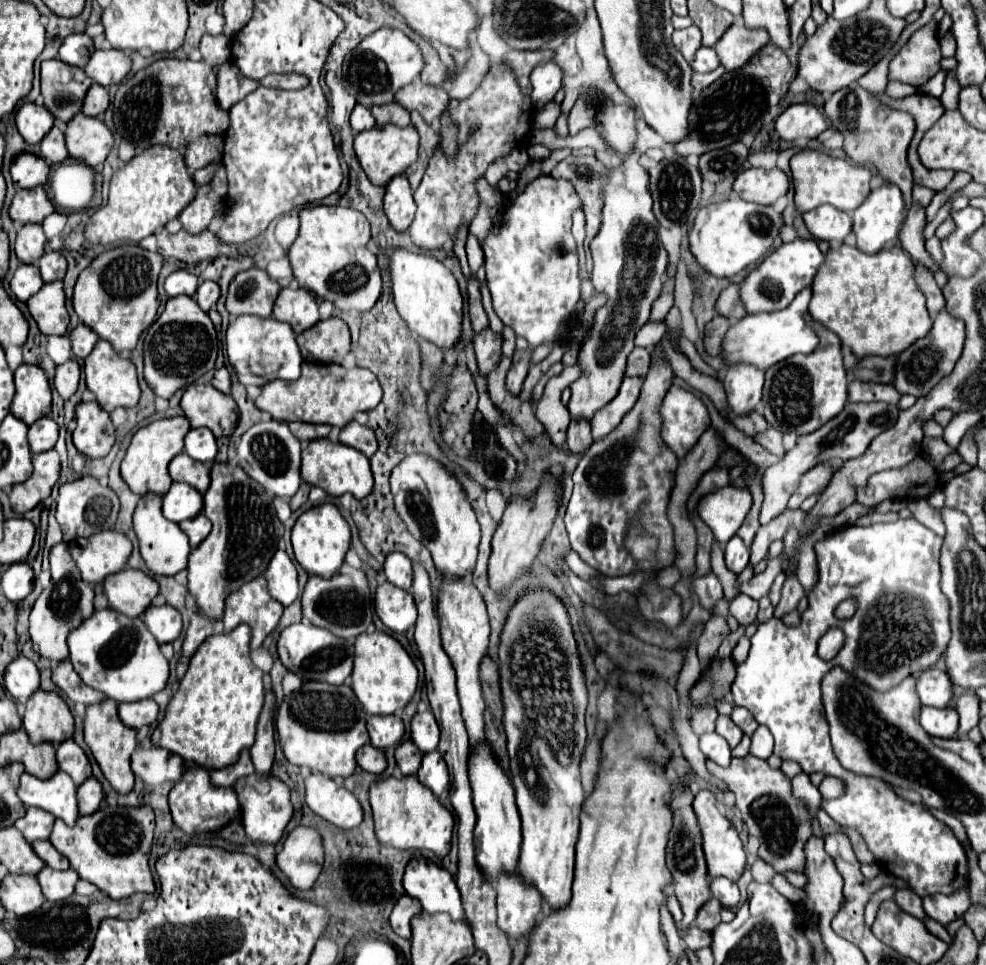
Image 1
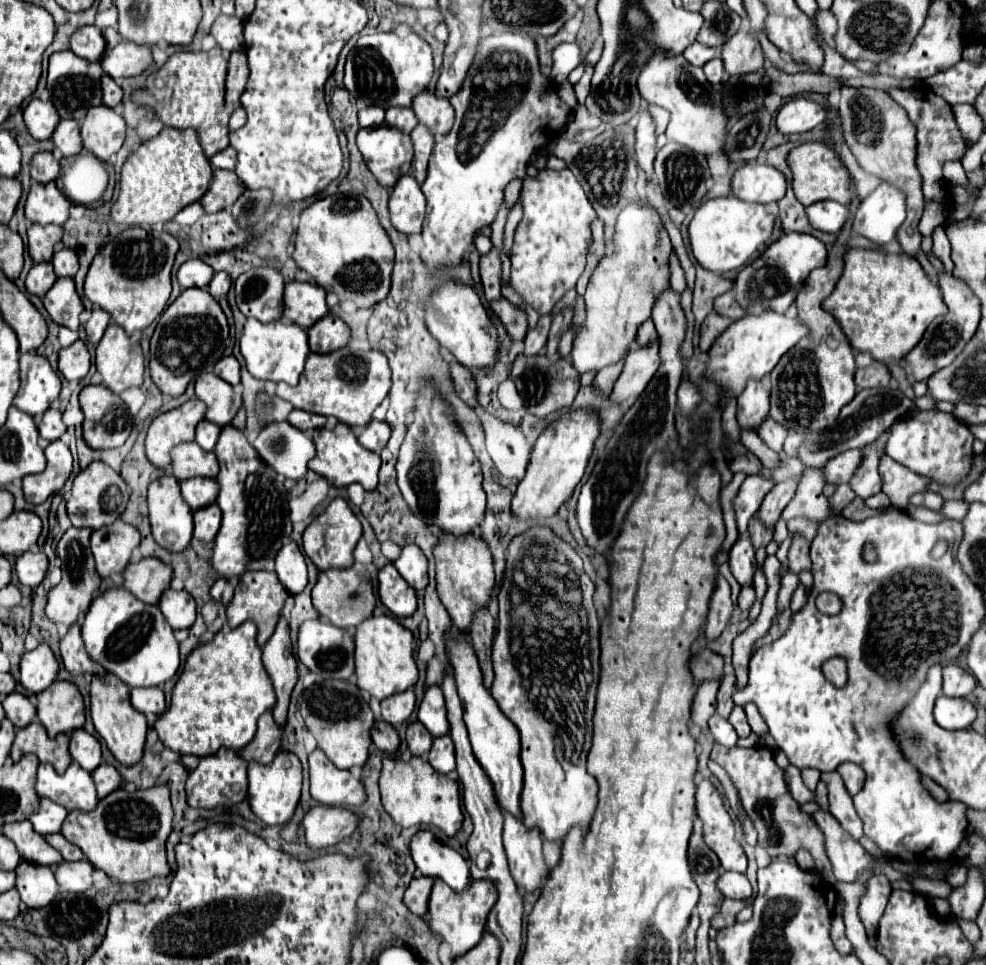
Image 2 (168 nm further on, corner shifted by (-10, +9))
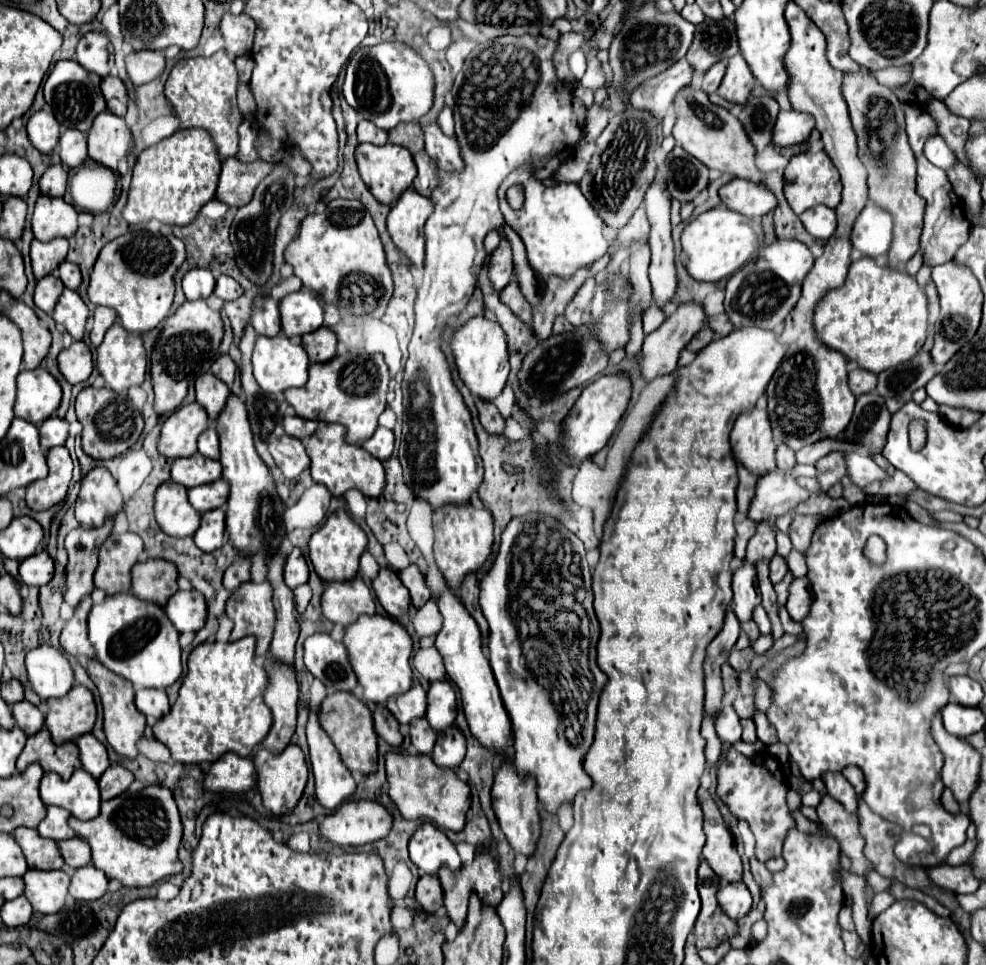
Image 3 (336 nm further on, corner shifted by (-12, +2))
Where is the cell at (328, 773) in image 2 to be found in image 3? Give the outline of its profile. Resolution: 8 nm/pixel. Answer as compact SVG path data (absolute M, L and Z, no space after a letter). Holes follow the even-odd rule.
M310 706L308 714L308 724L306 724L306 736L308 736L308 746L310 746L310 760L312 760L312 774L314 774L314 784L316 784L316 798L322 806L326 808L336 808L344 800L352 798L356 790L356 782L350 774L350 770L344 766L336 746L332 740L328 740L328 734L324 734L320 722L318 722L318 708Z

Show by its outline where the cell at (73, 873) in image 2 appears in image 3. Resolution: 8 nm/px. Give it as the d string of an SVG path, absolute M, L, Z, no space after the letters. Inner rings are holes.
M88 864L84 868L74 870L72 884L70 884L70 896L76 900L96 900L102 898L108 890L108 878L102 870Z

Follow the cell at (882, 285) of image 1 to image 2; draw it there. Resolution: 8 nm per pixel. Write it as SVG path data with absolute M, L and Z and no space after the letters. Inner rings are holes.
M876 249L846 251L842 277L822 307L836 317L856 351L868 351L882 363L902 359L922 339L926 327L946 313L938 285L928 279L914 257L904 251L886 253Z

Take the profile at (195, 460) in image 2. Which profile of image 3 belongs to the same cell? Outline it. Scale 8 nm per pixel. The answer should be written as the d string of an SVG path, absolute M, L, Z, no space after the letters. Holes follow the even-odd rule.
M196 452L188 458L176 458L172 464L172 480L186 488L214 482L220 476L222 476L220 462L204 458L204 456L200 456L200 452Z

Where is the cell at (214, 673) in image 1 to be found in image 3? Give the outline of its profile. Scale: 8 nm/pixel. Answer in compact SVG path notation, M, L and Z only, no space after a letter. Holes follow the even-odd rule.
M246 636L238 642L204 642L196 646L188 656L188 674L182 680L180 696L172 710L154 724L154 736L168 746L172 758L176 762L216 762L226 752L236 752L240 756L250 756L252 748L260 744L270 726L272 726L272 712L268 710L262 694L266 688L266 670L254 664L254 646L256 638Z

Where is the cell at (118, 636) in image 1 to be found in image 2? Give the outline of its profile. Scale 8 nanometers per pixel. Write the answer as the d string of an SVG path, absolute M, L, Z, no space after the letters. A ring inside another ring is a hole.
M124 587L96 597L82 621L82 639L90 659L128 687L162 687L178 671L178 641L156 605L138 601Z

